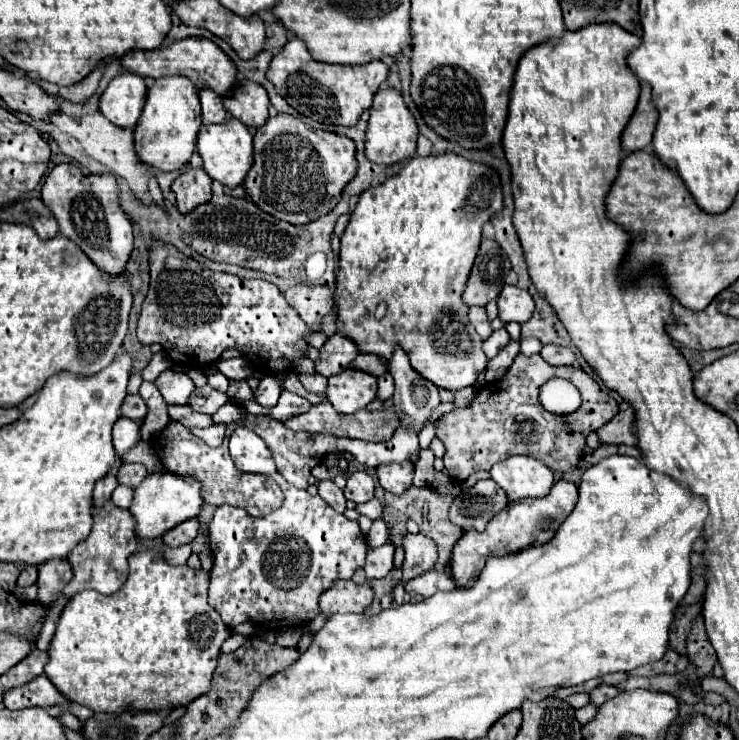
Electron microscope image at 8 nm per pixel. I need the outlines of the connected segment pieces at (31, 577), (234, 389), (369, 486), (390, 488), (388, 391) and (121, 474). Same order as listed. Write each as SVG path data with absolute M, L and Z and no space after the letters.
M26 566L20 576L18 576L18 586L30 586L38 578L38 568L36 566Z
M246 380L231 381L227 394L232 400L254 400L253 391Z
M356 470L350 478L348 484L344 488L344 494L348 500L360 504L360 502L368 502L374 498L374 480L364 472L364 470Z
M400 462L400 464L384 464L376 468L378 482L386 492L392 494L404 494L412 486L414 476L414 464L412 462Z
M386 372L384 376L378 378L378 398L388 400L392 398L392 392L394 392L394 382L392 382L392 376Z
M124 462L120 466L120 470L118 470L118 482L126 484L130 488L136 488L144 480L146 474L148 474L148 470L146 470L144 464L128 464L128 462Z

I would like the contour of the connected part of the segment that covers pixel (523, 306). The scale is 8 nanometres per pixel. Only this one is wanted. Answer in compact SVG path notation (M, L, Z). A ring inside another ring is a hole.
M504 286L498 298L498 318L504 324L524 324L534 312L534 300L528 292L518 286Z

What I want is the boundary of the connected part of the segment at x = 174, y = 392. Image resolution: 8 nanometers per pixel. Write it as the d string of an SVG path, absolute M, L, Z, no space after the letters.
M164 370L154 384L158 386L160 394L168 404L188 404L192 392L194 392L194 382L190 376L178 370Z

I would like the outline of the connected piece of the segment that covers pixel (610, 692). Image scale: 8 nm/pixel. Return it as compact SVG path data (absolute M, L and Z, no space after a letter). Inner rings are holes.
M600 684L596 686L592 692L590 692L590 698L592 698L592 704L604 704L606 700L618 696L620 690L616 686L608 686L608 684Z

